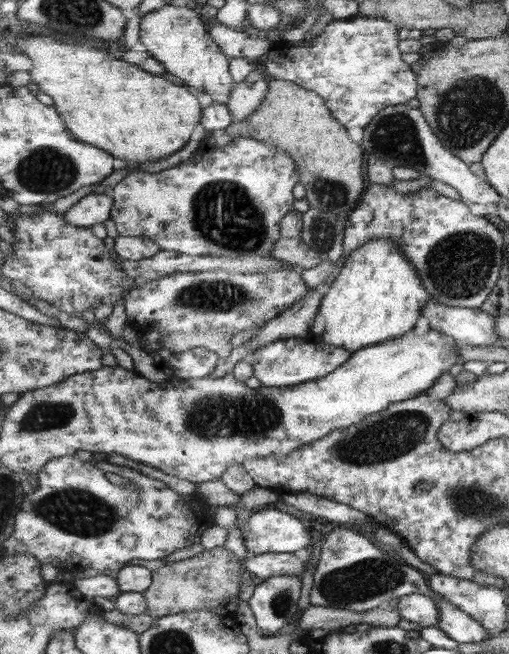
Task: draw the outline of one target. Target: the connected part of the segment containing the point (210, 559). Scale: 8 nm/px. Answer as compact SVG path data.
M224 546L213 547L203 552L176 562L168 562L154 571L153 584L146 590L148 609L151 616L162 617L180 612L211 610L225 618L225 624L241 629L237 618L238 610L229 611L228 606L238 600L241 590L243 564L239 558Z

